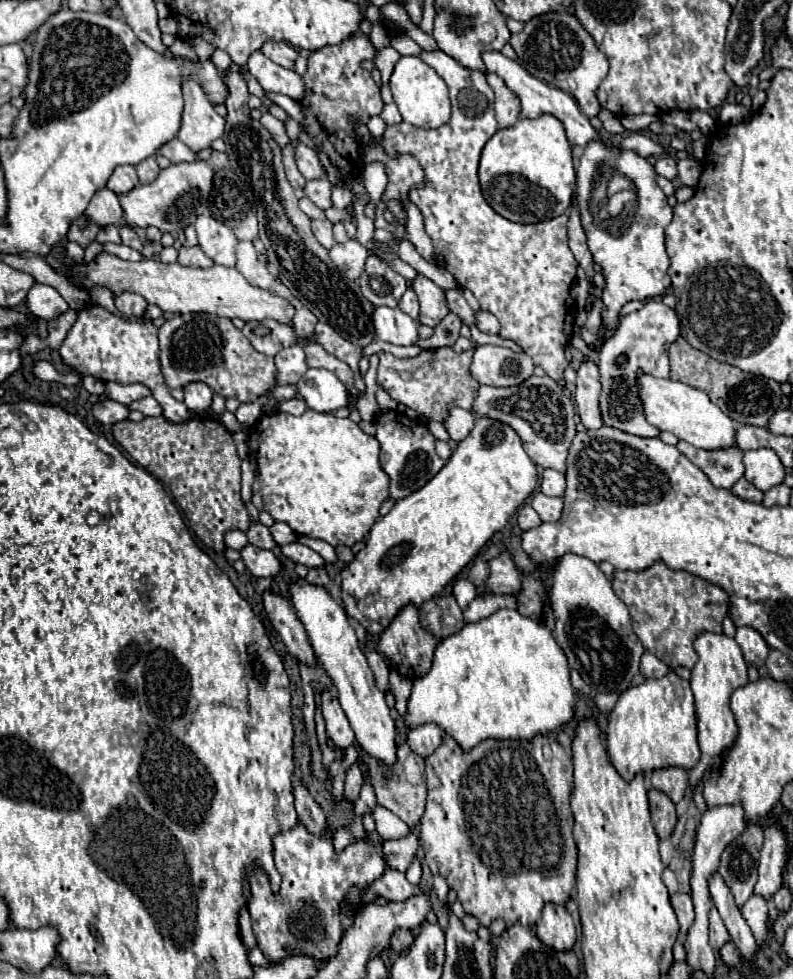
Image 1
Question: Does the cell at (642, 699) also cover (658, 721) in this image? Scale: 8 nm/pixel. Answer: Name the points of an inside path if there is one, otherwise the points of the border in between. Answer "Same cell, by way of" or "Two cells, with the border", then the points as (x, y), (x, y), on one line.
Same cell, by way of (650, 711)

